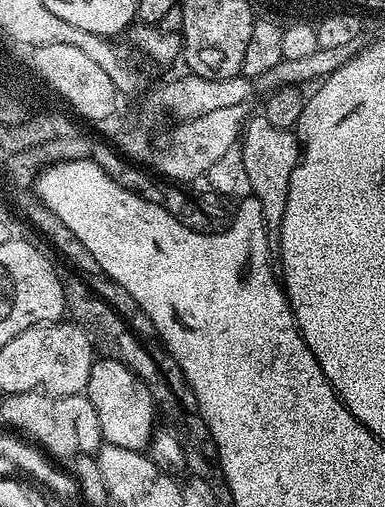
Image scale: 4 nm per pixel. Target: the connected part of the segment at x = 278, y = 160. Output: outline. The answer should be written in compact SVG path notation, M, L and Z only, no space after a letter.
M264 117L251 118L245 124L244 134L240 139L240 150L244 168L248 171L251 181L251 196L260 201L260 209L266 222L266 236L272 245L280 241L280 229L284 209L288 205L288 189L292 181L292 173L300 158L298 136L291 129L280 129L272 125Z

